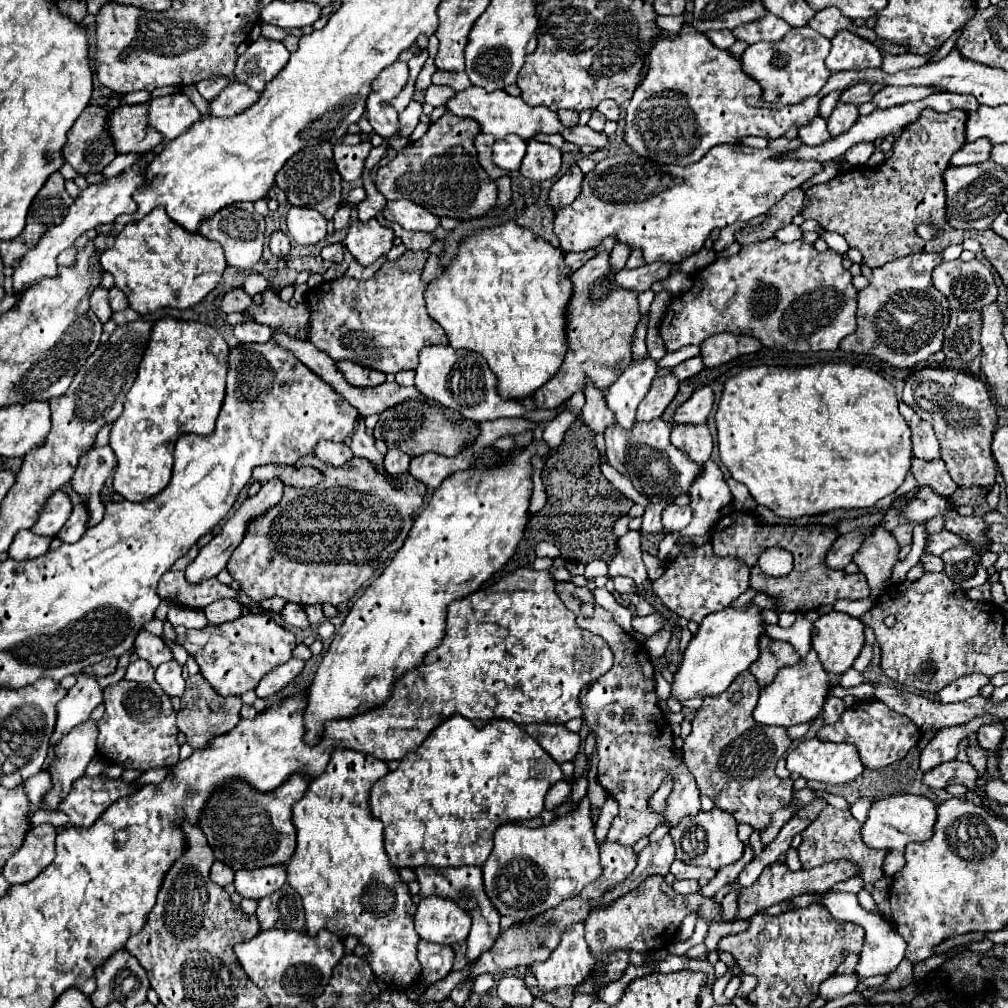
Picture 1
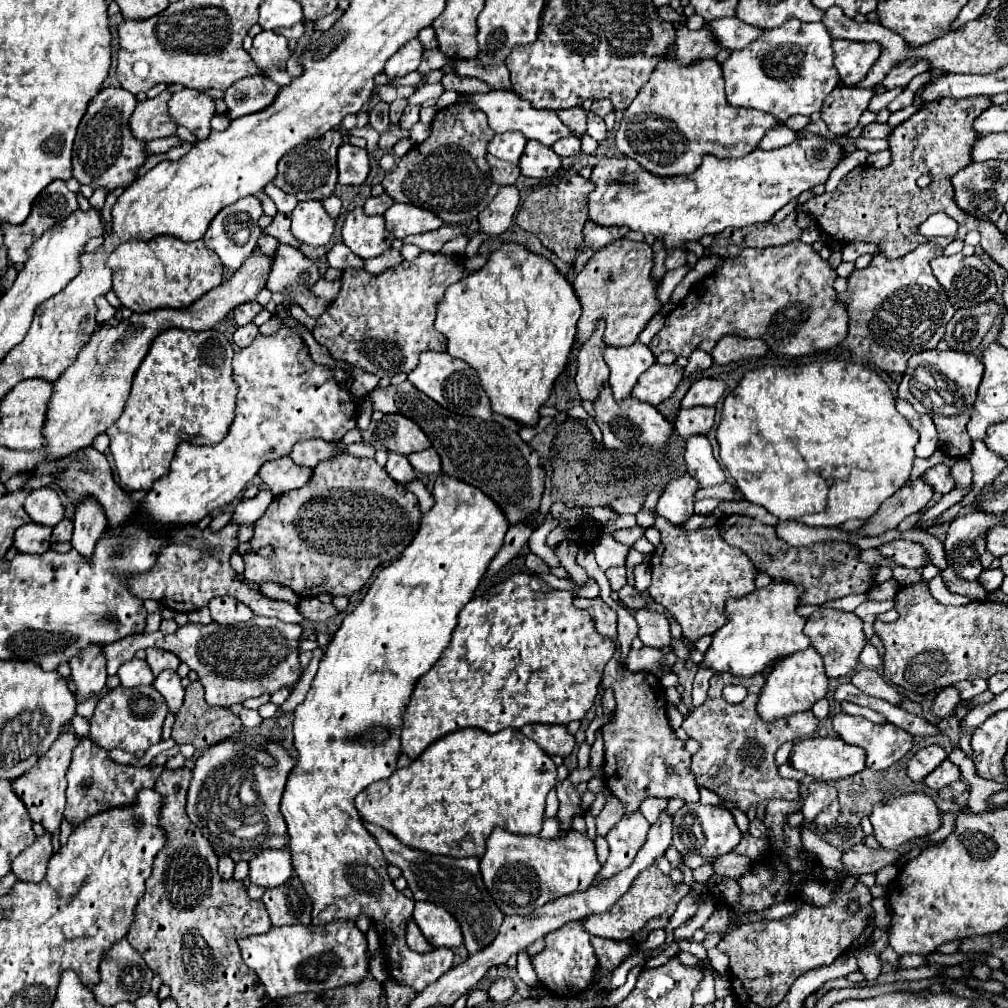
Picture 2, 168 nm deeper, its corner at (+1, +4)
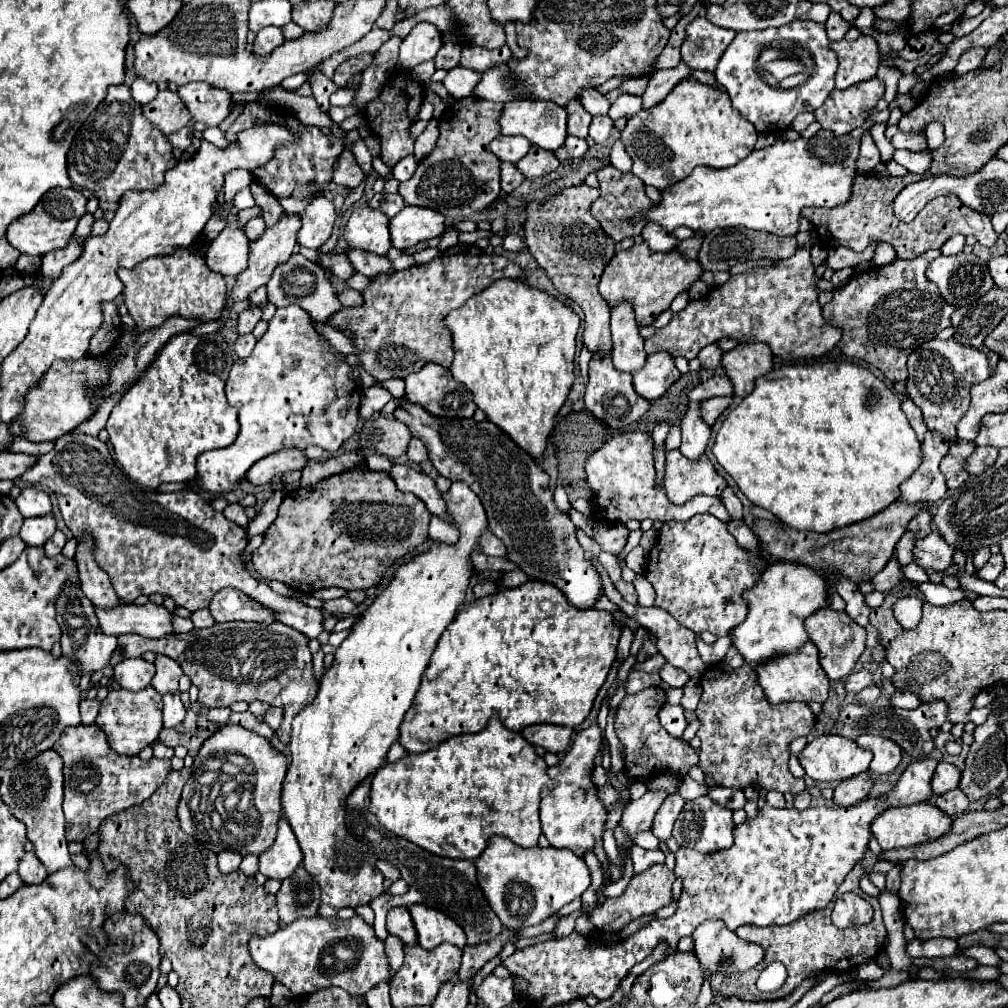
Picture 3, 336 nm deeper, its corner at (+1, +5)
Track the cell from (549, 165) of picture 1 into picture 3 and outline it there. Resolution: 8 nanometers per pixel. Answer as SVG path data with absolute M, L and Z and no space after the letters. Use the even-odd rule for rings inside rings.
M530 147L530 151L516 163L516 167L522 171L524 177L528 179L538 179L544 177L552 171L556 171L556 167L560 165L560 161L556 159L556 155L552 151L540 149L540 147Z

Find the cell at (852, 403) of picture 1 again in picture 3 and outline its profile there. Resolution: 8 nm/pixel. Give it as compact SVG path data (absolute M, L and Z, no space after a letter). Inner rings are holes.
M828 361L828 363L812 363L812 365L786 365L780 369L772 369L768 375L758 377L754 383L754 389L750 395L742 399L740 405L736 405L724 419L716 443L712 447L714 457L718 463L726 469L726 473L736 481L740 491L758 507L764 507L772 511L780 521L797 530L815 531L827 533L846 525L852 525L856 521L868 519L876 515L878 511L892 505L900 493L900 483L906 481L916 467L920 465L920 441L916 439L914 429L908 425L908 419L900 411L900 399L886 387L882 379L878 379L872 371L868 371L862 365L856 365L852 361Z

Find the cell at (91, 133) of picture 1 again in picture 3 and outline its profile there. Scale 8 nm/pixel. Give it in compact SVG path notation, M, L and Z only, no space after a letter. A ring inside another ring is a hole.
M112 85L108 89L104 101L90 113L90 117L80 127L78 137L74 139L74 143L68 151L68 175L70 175L72 183L76 187L90 189L98 197L100 207L104 211L108 211L108 209L114 211L118 205L118 199L128 189L138 189L138 191L156 189L156 185L160 185L164 181L164 171L170 169L172 165L176 165L176 161L172 159L172 145L158 129L152 129L152 125L148 125L148 121L144 121L144 117L140 113L140 105L132 99L128 85Z

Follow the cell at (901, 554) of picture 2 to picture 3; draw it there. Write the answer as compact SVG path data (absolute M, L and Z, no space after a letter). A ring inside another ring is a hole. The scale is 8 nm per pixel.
M932 531L924 539L916 541L916 545L912 549L912 555L914 555L914 563L920 565L922 569L944 571L952 565L954 549L942 539L940 533Z

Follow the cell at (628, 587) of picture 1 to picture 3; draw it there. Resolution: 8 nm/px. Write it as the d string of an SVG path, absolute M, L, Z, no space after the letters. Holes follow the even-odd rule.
M600 553L600 557L598 557L598 561L600 561L600 565L608 571L608 575L610 575L610 579L616 583L618 579L620 579L620 565L618 565L618 561L616 561L616 557L612 555L612 553Z

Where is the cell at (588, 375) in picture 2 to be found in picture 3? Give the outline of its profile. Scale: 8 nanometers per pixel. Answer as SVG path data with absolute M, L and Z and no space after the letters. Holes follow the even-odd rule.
M588 185L566 187L546 201L530 201L524 209L524 241L536 261L544 267L560 293L574 299L584 311L584 345L590 353L606 357L610 353L610 307L598 293L598 279L616 253L616 243L600 229L590 215L590 203L600 189Z

